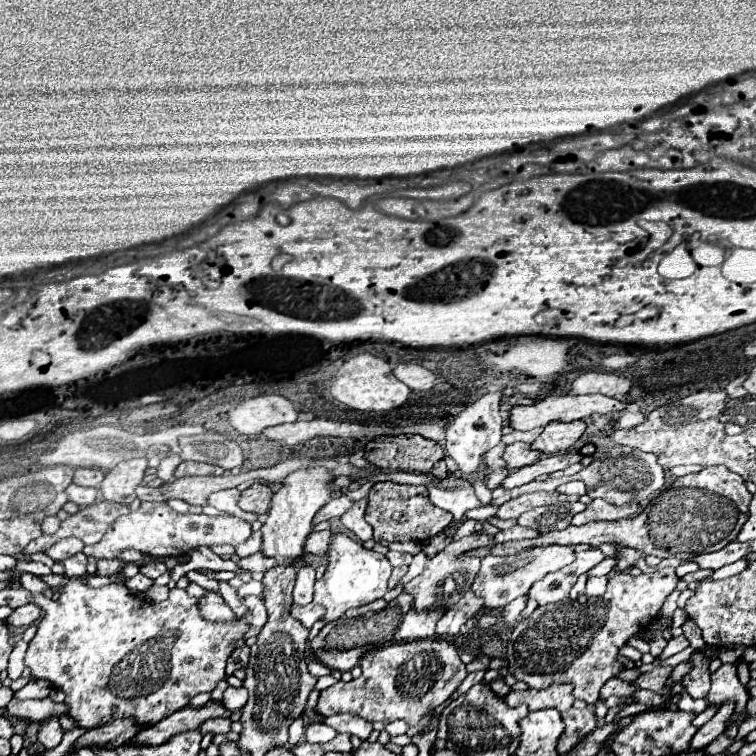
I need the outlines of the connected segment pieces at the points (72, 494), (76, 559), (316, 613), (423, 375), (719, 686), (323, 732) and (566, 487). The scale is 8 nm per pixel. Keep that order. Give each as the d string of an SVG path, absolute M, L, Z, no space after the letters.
M69 485L67 487L67 495L73 503L77 503L79 507L87 507L91 503L97 501L97 495L99 495L99 489L95 487L79 487L79 485Z
M75 553L75 555L67 557L67 559L63 559L61 563L63 563L65 575L67 575L69 579L87 575L87 571L85 571L85 567L87 567L87 557L85 557L85 553Z
M311 603L311 605L307 605L307 607L293 607L291 615L293 615L295 619L299 619L307 629L311 629L313 623L319 621L319 619L325 615L325 609L323 609L321 605L317 605L317 603Z
M401 363L393 369L393 373L395 373L397 379L401 379L413 391L427 391L435 385L435 375L421 365Z
M737 663L721 665L715 673L711 673L711 691L707 695L711 705L723 703L725 699L735 699L735 711L742 714L744 718L748 715L745 706L747 703L747 691L737 679Z
M311 721L311 723L307 725L307 729L305 729L305 739L307 739L307 743L327 743L327 741L331 741L335 735L337 735L337 733L335 733L331 727L327 727L323 721Z
M569 481L557 487L559 493L567 493L567 495L585 495L585 483L583 481Z

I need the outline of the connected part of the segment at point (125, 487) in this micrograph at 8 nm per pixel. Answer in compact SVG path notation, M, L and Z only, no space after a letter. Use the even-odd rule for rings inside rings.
M129 459L111 469L103 483L103 499L129 505L135 499L135 487L143 481L147 471L147 459Z

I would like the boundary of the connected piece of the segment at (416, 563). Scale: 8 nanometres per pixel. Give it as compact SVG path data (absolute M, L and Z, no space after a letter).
M420 552L418 554L419 555L415 555L412 564L410 564L410 569L408 570L405 577L403 577L403 579L401 579L401 581L400 581L401 584L405 585L406 583L408 583L414 577L419 575L422 572L423 568L425 567L426 562L427 562L426 555L424 555L424 553L422 553L422 552Z

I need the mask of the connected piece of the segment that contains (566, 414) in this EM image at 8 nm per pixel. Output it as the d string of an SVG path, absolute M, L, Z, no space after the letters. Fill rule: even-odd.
M551 395L529 407L519 405L511 409L511 425L519 431L545 427L551 421L575 421L587 419L595 413L605 415L627 407L625 399L613 399L607 395Z

